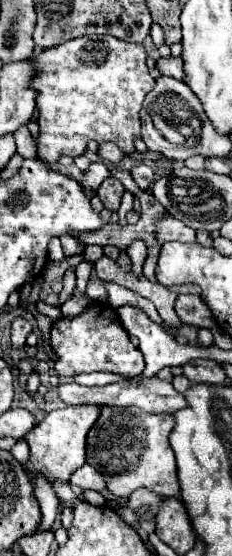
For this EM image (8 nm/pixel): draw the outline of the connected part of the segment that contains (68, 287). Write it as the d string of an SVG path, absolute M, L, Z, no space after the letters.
M69 268L62 279L62 284L63 284L63 290L59 294L59 298L61 300L58 300L56 306L62 305L67 299L69 299L73 293L73 290L76 285L76 274L75 274L75 269L74 268Z

